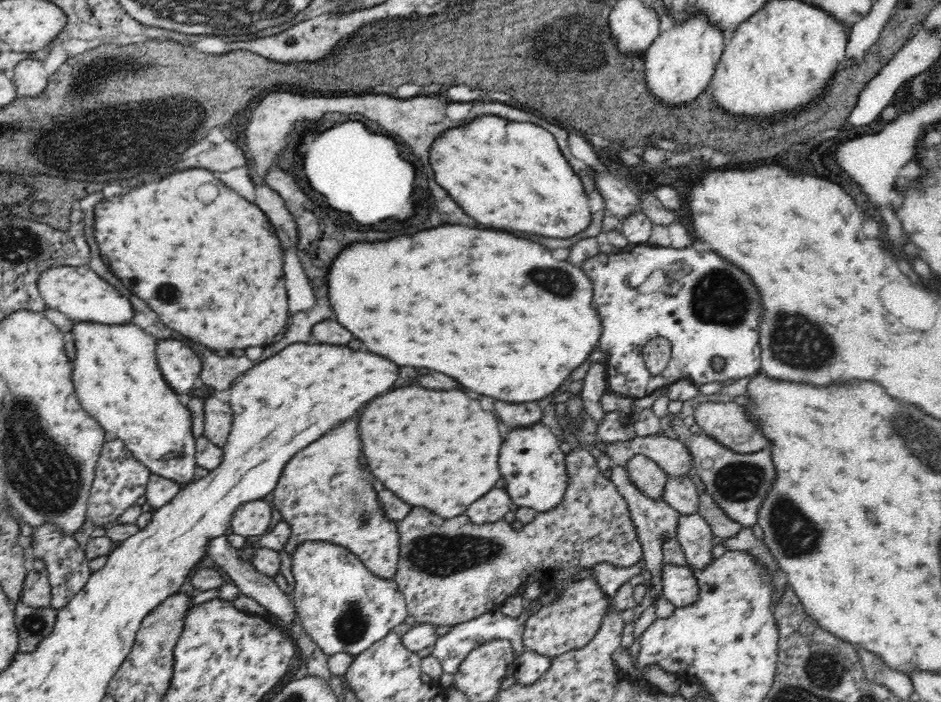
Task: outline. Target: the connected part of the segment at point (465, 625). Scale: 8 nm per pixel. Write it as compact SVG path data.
M500 610L493 613L485 613L482 616L476 616L468 622L460 622L460 624L454 624L450 626L449 630L436 638L436 642L432 644L433 648L431 654L438 658L442 672L448 674L454 674L460 666L460 662L466 658L466 654L477 648L480 644L484 644L486 640L494 640L494 638L507 639L511 643L511 646L515 652L522 652L524 650L522 642L522 632L524 632L524 625L532 622L533 615L525 614L524 612L517 618L510 618L508 615L504 615Z

